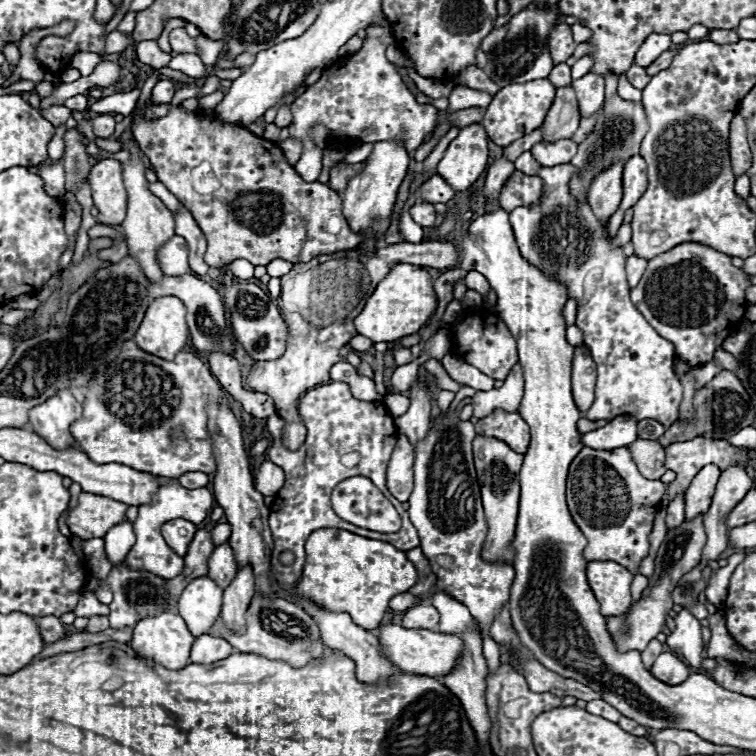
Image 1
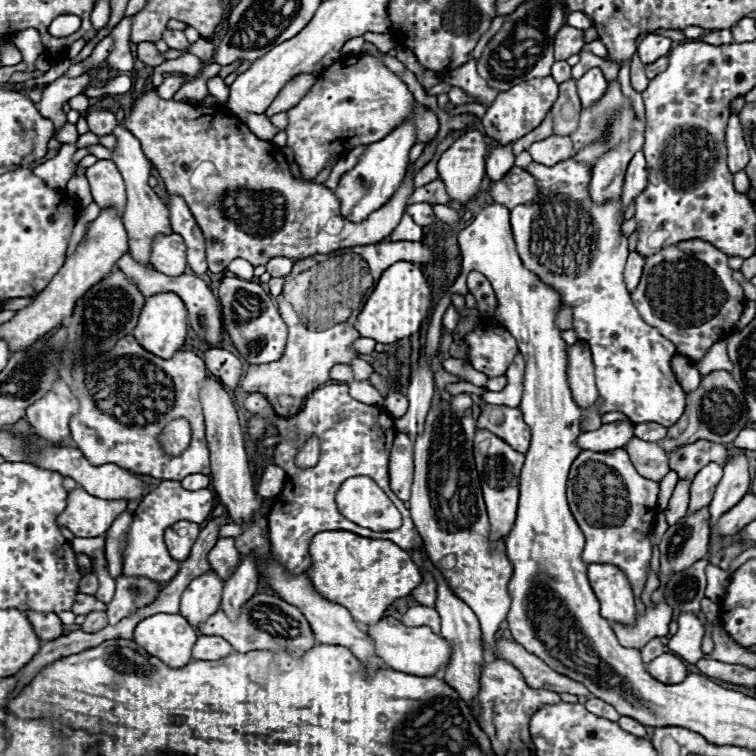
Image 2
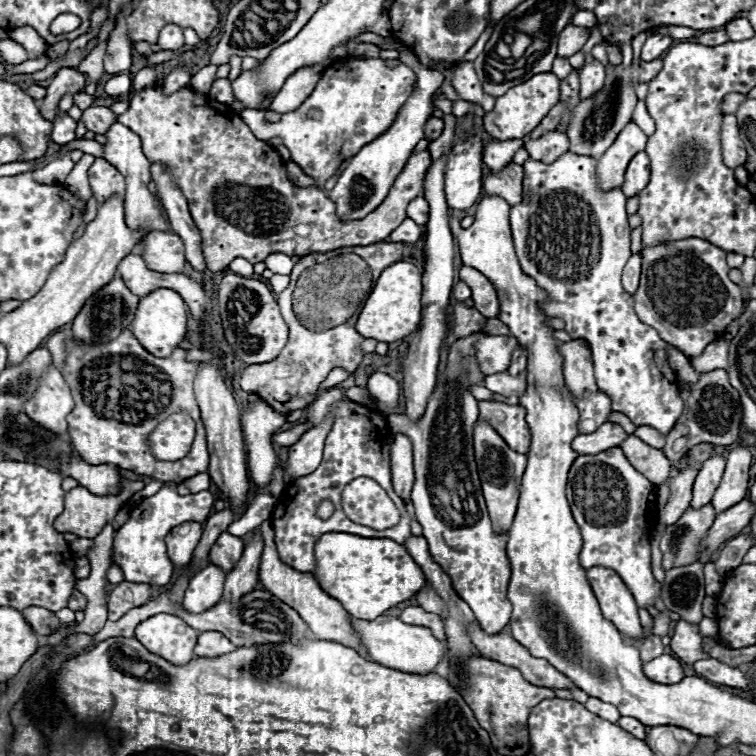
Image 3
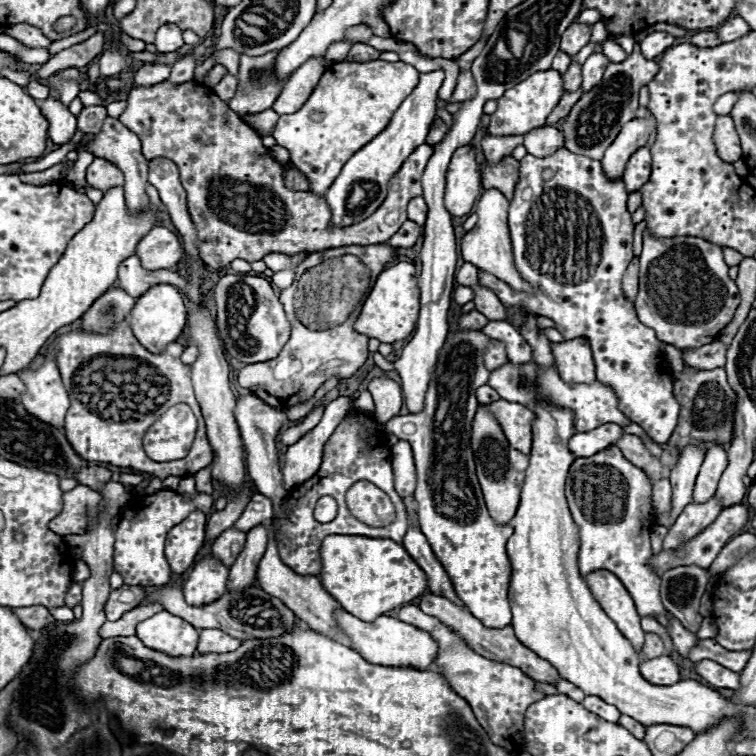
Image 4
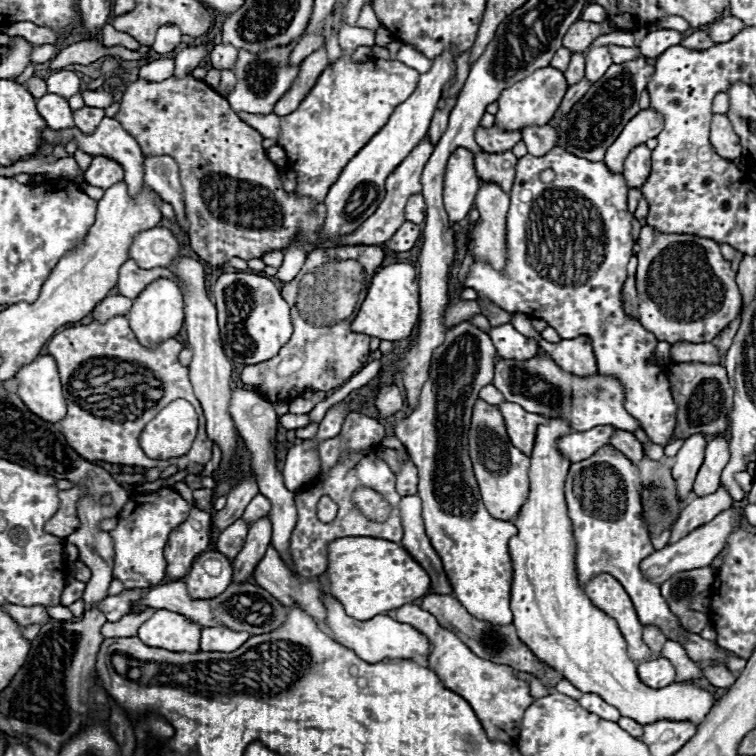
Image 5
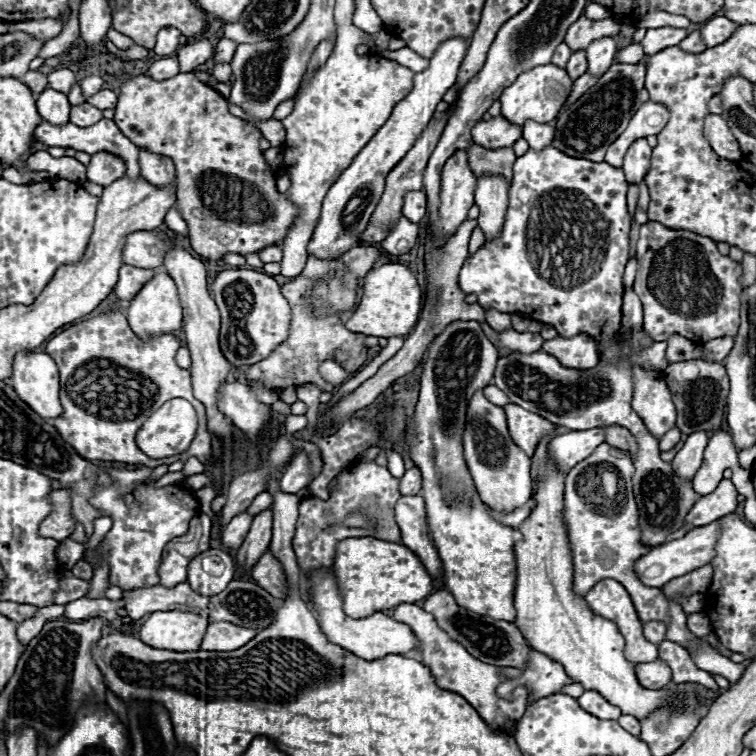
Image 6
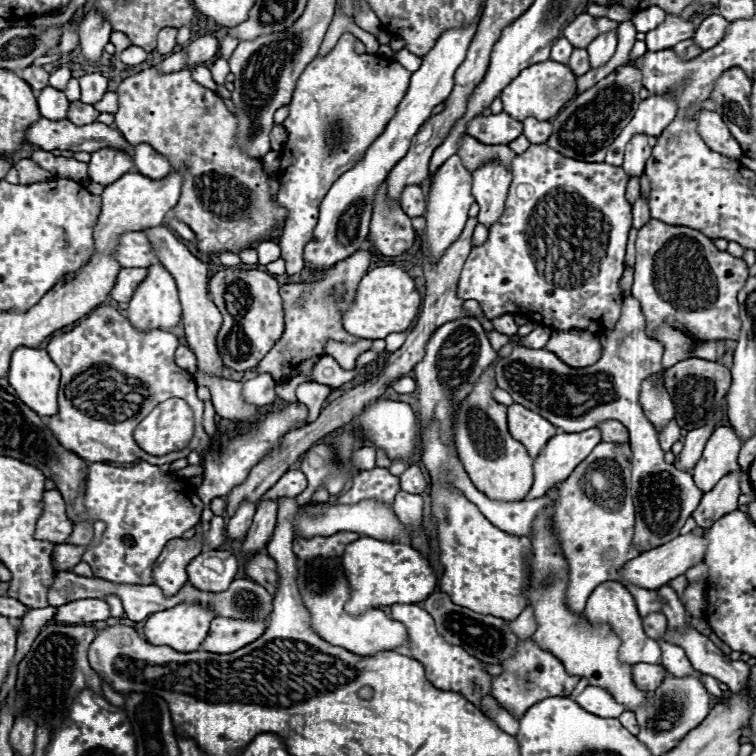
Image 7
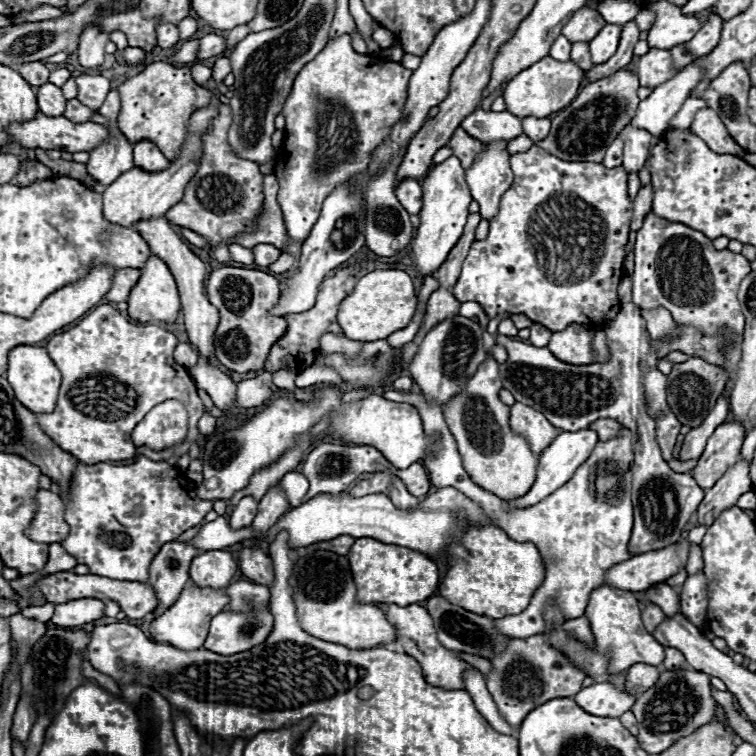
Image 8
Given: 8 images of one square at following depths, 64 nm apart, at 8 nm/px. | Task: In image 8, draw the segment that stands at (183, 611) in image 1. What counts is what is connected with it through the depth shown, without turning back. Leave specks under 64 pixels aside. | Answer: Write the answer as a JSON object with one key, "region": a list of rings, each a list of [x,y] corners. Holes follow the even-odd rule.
{"region":[[[208,550],[194,556],[190,566],[192,582],[198,586],[226,588],[236,572],[238,564],[226,550]]]}

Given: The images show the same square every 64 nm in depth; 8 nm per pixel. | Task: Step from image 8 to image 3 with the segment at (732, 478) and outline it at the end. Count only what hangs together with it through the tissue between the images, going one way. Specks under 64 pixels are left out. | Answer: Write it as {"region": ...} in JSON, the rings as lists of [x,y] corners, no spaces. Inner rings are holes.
{"region":[[[706,504],[702,508],[688,508],[676,524],[666,528],[660,542],[660,550],[664,552],[664,570],[696,562],[696,548],[712,526],[714,518],[716,512],[712,504]]]}

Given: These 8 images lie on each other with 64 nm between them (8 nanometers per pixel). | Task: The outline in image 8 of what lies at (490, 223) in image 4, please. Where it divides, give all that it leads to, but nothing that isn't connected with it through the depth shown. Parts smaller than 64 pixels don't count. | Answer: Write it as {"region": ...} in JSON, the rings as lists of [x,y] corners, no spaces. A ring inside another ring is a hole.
{"region":[[[486,142],[484,150],[466,170],[466,182],[470,186],[472,198],[480,204],[480,214],[486,220],[496,216],[500,198],[514,180],[506,144],[508,142]]]}

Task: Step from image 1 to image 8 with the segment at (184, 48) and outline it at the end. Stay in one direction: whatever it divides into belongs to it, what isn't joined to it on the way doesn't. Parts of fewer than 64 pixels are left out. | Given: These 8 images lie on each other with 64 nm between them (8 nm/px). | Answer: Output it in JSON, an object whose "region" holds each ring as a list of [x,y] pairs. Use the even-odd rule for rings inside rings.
{"region":[[[158,24],[156,26],[156,40],[160,48],[172,48],[180,38],[178,38],[178,28],[176,24]]]}

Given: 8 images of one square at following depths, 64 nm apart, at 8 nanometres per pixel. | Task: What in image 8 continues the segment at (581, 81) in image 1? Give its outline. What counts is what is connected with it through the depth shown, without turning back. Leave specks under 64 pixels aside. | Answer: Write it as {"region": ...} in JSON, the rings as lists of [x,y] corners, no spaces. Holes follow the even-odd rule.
{"region":[[[606,24],[594,40],[590,40],[590,54],[592,54],[592,62],[594,64],[604,64],[618,48],[620,42],[620,34],[622,34],[622,26],[620,24]]]}

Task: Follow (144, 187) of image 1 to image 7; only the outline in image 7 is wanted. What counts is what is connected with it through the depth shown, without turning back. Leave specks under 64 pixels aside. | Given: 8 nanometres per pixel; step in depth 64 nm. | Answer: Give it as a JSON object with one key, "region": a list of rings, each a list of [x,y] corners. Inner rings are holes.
{"region":[[[40,118],[30,124],[24,132],[26,142],[36,144],[42,150],[72,150],[72,152],[96,152],[104,146],[120,146],[134,154],[134,148],[124,140],[124,136],[106,124],[92,122],[76,126],[70,120],[48,120]]]}

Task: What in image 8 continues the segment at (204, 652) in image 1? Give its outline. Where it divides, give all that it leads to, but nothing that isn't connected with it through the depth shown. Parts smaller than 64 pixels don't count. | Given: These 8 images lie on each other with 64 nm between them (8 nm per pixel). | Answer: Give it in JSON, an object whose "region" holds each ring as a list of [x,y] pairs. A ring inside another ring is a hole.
{"region":[[[268,606],[250,612],[220,612],[212,618],[210,634],[204,642],[206,650],[220,656],[232,656],[262,644],[274,628],[274,616]]]}

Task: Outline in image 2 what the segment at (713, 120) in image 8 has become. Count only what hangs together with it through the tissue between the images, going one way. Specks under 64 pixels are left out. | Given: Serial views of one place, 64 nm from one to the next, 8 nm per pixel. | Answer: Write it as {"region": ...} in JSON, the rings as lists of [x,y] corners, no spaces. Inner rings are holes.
{"region":[[[736,114],[730,116],[726,124],[726,148],[728,148],[728,168],[734,172],[744,170],[748,164],[748,146],[742,136],[742,126]]]}

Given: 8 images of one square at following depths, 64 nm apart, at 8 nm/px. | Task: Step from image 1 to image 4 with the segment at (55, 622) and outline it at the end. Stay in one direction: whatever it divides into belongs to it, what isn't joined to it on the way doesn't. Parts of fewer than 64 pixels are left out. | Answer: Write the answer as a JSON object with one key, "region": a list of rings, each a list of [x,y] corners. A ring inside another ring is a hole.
{"region":[[[26,606],[26,608],[12,608],[12,612],[18,616],[18,620],[30,628],[30,630],[42,630],[44,626],[52,624],[54,618],[44,606]]]}

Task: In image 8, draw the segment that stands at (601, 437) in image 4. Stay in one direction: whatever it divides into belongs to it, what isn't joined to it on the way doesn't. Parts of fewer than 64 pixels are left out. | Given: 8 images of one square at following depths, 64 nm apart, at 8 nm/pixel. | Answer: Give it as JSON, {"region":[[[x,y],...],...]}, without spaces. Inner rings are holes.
{"region":[[[576,430],[576,432],[562,432],[556,436],[556,440],[540,454],[540,464],[538,464],[538,476],[534,486],[530,488],[528,494],[514,498],[514,500],[504,500],[512,508],[528,508],[538,502],[542,502],[546,496],[556,492],[560,486],[564,486],[572,474],[576,472],[578,466],[582,466],[588,460],[588,454],[592,452],[592,446],[598,442],[598,436],[594,430]]]}

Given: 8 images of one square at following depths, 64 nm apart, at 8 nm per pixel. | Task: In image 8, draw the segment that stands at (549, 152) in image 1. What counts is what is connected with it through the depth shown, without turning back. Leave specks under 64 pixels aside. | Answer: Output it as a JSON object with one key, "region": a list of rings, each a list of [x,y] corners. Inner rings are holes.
{"region":[[[526,116],[522,122],[524,122],[524,134],[528,134],[534,142],[544,140],[548,136],[548,132],[550,132],[550,118]]]}

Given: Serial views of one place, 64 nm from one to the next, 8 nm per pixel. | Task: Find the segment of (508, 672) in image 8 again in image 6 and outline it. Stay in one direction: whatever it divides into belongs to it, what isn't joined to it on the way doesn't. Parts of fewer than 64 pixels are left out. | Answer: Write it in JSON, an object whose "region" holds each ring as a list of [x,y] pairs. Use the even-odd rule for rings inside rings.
{"region":[[[530,650],[526,666],[518,670],[520,670],[520,676],[508,678],[496,688],[496,694],[500,698],[512,700],[512,692],[524,686],[528,690],[528,704],[532,704],[534,700],[546,698],[548,694],[560,694],[564,686],[574,682],[572,678],[566,676],[564,668],[558,662],[554,662],[552,658],[536,650]]]}

